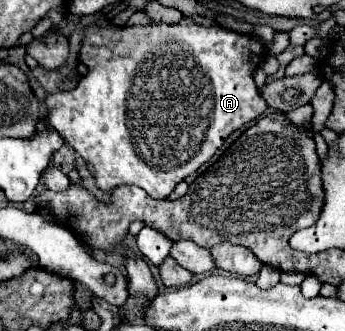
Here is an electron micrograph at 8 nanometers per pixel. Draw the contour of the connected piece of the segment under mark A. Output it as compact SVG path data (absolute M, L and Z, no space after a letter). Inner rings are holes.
M183 17L179 23L173 23L173 25L145 23L145 25L133 25L133 27L115 27L111 23L93 23L85 29L85 35L81 39L81 49L79 49L79 61L87 65L89 71L73 91L57 91L57 93L45 95L47 121L89 165L93 165L95 181L99 189L113 191L117 185L137 185L145 189L153 199L165 199L175 189L175 185L183 181L185 177L189 177L191 173L195 173L223 145L223 141L233 131L237 131L245 123L259 119L265 113L267 103L259 95L259 89L255 87L255 81L253 81L253 73L263 63L265 57L267 57L267 49L259 37L235 33L223 27L203 27L203 25L197 25L191 17ZM127 91L129 91L129 127L127 127Z

